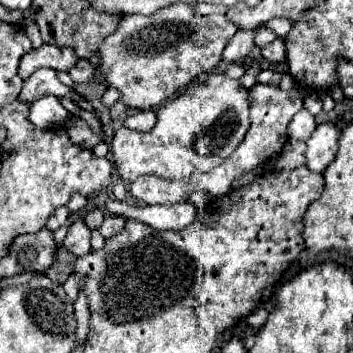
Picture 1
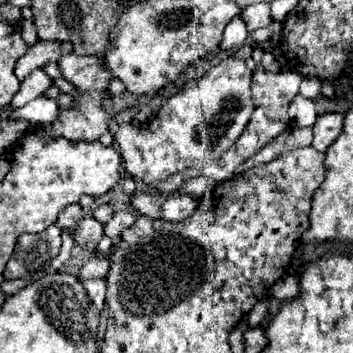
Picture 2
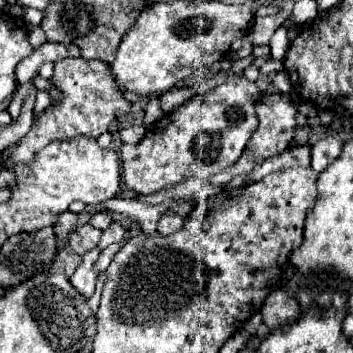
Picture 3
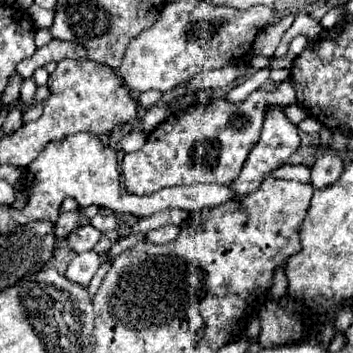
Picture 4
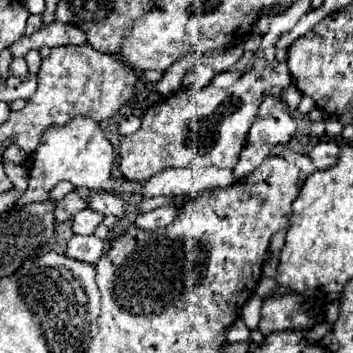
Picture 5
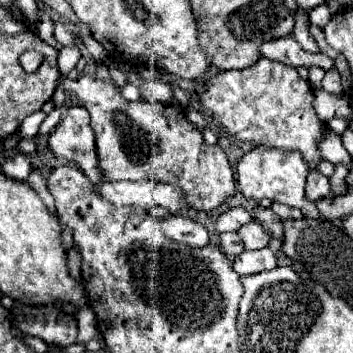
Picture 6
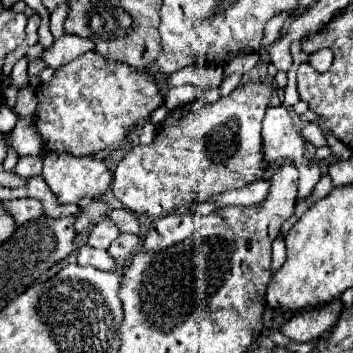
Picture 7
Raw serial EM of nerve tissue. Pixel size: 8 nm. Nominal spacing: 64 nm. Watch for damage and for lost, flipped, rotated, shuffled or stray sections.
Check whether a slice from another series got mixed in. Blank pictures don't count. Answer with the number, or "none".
none

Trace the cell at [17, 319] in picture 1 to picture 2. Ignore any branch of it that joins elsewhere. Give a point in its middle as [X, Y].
[45, 334]

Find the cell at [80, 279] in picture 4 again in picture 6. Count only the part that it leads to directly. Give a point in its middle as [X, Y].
[249, 263]

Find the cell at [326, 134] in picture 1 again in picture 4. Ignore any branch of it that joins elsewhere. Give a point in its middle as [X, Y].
[328, 168]

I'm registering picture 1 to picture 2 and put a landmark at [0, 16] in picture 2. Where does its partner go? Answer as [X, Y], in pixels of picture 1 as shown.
[6, 16]

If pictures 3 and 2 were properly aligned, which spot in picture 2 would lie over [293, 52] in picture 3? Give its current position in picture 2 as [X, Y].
[289, 34]

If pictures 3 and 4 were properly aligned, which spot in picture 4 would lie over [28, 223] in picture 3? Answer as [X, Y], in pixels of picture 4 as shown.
[24, 221]

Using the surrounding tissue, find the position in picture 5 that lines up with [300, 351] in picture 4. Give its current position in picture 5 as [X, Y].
[297, 331]

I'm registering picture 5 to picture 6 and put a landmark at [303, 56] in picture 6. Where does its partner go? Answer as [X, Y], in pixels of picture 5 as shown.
[47, 39]

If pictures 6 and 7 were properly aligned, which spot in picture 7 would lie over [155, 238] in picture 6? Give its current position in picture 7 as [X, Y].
[197, 238]

